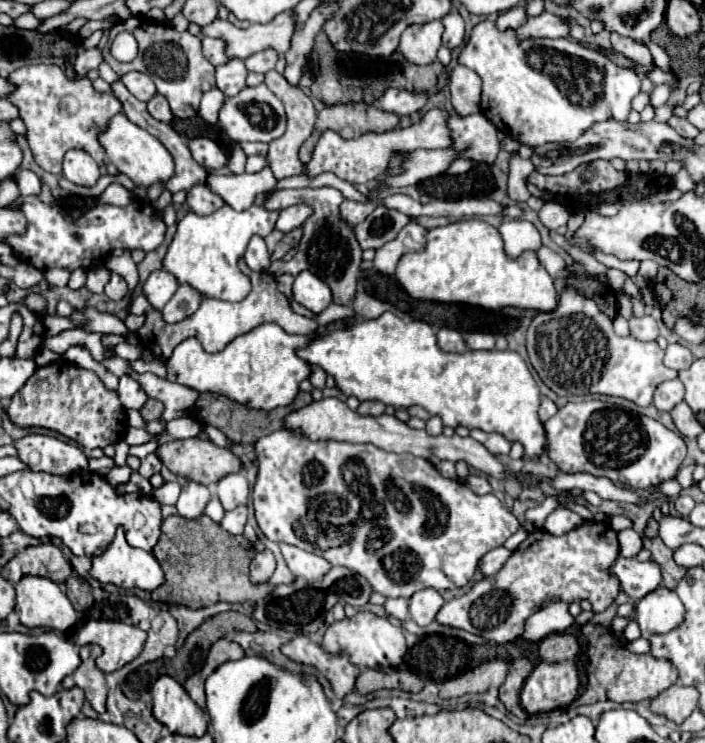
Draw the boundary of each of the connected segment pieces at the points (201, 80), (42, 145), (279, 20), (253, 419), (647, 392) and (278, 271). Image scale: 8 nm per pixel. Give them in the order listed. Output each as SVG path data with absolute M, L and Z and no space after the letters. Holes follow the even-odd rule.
M130 17L126 21L118 21L108 37L108 43L102 51L104 61L118 73L118 77L122 77L128 71L142 71L146 75L150 75L150 79L154 81L156 89L160 95L164 95L170 103L170 109L174 113L174 117L178 119L190 119L198 113L198 103L200 97L214 87L214 65L204 59L202 55L202 47L200 47L200 39L190 35L188 31L178 33L176 29L172 29L170 25L158 25L158 23L148 23L146 17ZM122 31L128 31L136 37L138 41L138 57L130 63L120 63L114 61L114 57L110 55L110 45L114 41L114 37Z
M56 65L20 67L8 75L8 81L14 85L8 101L18 107L20 119L26 125L26 139L32 155L44 171L60 173L62 157L70 149L84 149L98 161L98 165L106 163L104 149L98 143L98 133L112 115L122 111L114 95L98 93L90 79L68 79L66 73Z
M286 11L276 15L274 21L266 25L252 23L248 29L236 29L230 21L216 19L214 23L206 25L202 33L218 35L222 41L226 41L228 59L234 57L246 59L268 47L276 49L278 53L286 53L290 49L290 41L294 35L294 19L292 19L292 11Z
M300 391L300 393L296 395L294 403L290 403L290 405L286 405L286 407L276 407L276 409L272 409L272 411L256 411L256 409L250 409L250 407L246 407L246 405L242 405L242 403L230 401L230 399L224 397L224 395L218 395L218 393L202 393L200 399L196 401L194 409L192 409L192 415L202 417L204 423L218 427L218 429L226 435L226 439L230 441L230 447L236 447L236 445L240 445L240 443L254 443L254 441L260 439L262 435L268 435L268 433L272 433L272 431L278 431L278 429L282 427L282 419L284 419L286 413L308 405L310 401L312 401L310 393Z
M566 285L554 311L538 313L532 319L526 335L526 349L532 367L544 385L548 385L558 397L600 393L648 407L656 385L678 375L662 365L664 351L656 341L640 343L630 335L618 337L612 331L610 317L598 309L596 301L584 297L572 285Z
M320 187L320 189L282 189L282 191L272 191L272 193L262 193L256 197L256 205L262 205L266 209L284 209L294 203L308 203L314 209L314 215L306 221L304 227L304 237L302 243L298 243L298 251L294 259L290 261L274 261L270 265L270 273L280 277L284 273L296 277L302 271L310 271L316 277L320 277L330 289L334 303L338 305L350 305L356 297L356 287L358 287L358 273L360 273L360 263L362 263L362 249L358 241L354 239L352 227L348 227L344 221L340 221L338 207L344 201L342 193L334 187Z

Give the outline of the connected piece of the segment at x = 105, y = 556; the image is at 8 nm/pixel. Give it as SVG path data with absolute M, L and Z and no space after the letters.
M118 527L116 537L110 543L110 547L100 557L92 559L90 575L94 579L98 579L100 583L112 583L112 585L118 585L124 589L142 589L142 591L154 591L164 583L164 573L162 573L156 557L148 551L140 551L140 549L130 547L124 539L122 527Z

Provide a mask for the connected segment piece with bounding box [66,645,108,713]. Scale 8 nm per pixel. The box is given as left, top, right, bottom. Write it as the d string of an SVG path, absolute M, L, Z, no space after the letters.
M84 645L80 647L80 667L68 677L72 687L80 687L84 693L86 693L86 699L90 701L90 705L94 707L94 711L98 713L104 713L106 711L106 693L108 693L108 687L106 687L106 681L104 681L104 673L96 669L94 661L96 657L100 655L100 647L98 645Z

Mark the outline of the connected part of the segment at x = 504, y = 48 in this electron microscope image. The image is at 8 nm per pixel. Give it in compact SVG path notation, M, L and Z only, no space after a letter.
M486 19L472 29L468 43L462 47L458 63L476 71L482 79L482 113L496 125L498 131L510 135L522 145L538 147L544 143L566 143L576 141L592 123L616 119L628 119L632 99L640 93L640 75L632 69L614 65L602 53L588 49L572 39L540 39L530 37L520 41L516 29L500 31L496 21Z

